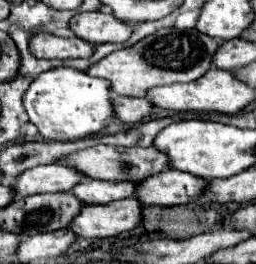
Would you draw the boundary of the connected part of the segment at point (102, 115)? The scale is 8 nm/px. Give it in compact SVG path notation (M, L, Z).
M57 67L57 69L49 69L45 73L41 73L39 77L35 77L27 89L27 93L23 95L23 105L27 109L27 115L31 119L31 123L37 125L39 133L49 139L49 141L77 141L77 139L85 139L91 137L99 131L103 131L109 123L109 119L113 117L113 103L109 97L111 91L111 83L99 77L91 77L81 69L73 69L73 67Z

